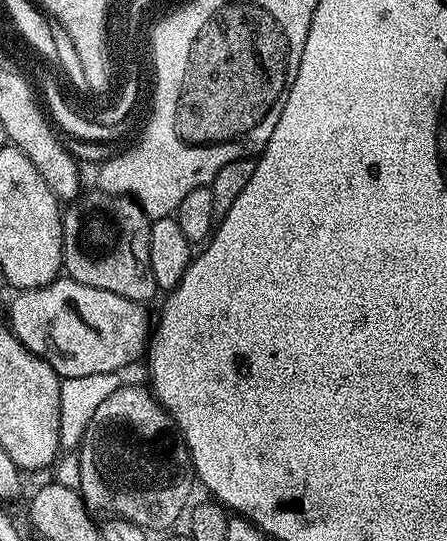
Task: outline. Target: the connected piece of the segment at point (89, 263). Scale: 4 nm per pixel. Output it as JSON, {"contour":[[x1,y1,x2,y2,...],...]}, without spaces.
{"contour":[[101,189,93,190,79,194,78,198,63,210,62,266,65,274,84,285,96,285,96,289,108,289,108,293,128,297,128,301,149,304,149,299,159,294,156,277,152,277,152,260,148,258,148,233,152,220,130,196,110,195]]}

